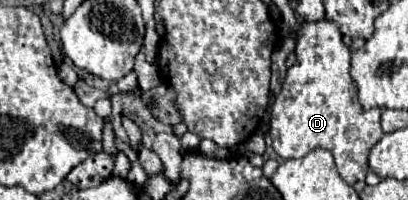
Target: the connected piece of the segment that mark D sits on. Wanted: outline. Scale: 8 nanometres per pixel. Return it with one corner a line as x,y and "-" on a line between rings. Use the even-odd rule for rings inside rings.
303,22
299,36
297,36
297,62
287,70
287,76
283,80
281,92
275,96
271,104
271,140
273,140
273,150
281,158
301,158
307,152
315,148
325,148
333,154
337,170
341,178
347,184
355,184
357,180
365,180
369,166
367,166
367,156
369,150
381,140
383,130
379,124
381,110
363,110
359,100
357,100
357,86
349,74
349,60
351,60
351,50
343,44
339,28
329,22

